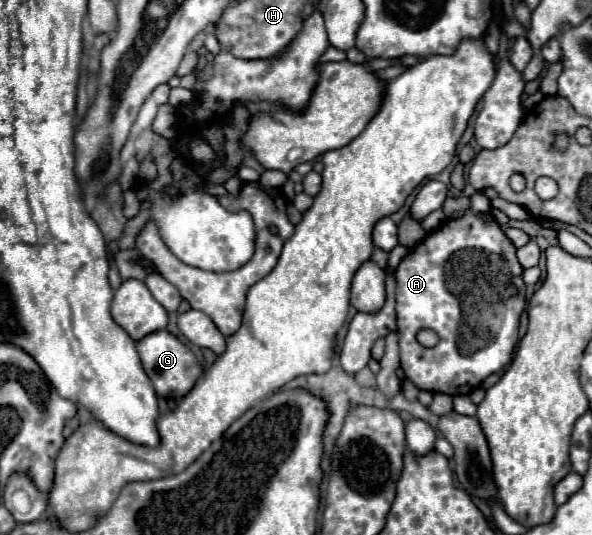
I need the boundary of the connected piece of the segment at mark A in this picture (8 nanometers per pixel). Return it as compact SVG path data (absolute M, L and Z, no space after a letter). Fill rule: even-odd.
M474 193L470 197L470 207L468 211L458 217L458 219L450 219L446 221L442 227L430 231L420 243L416 243L410 253L400 261L400 265L396 267L394 271L394 277L396 277L396 313L398 313L398 335L400 335L400 365L406 373L406 379L410 379L418 389L426 389L430 393L446 393L446 395L470 395L472 391L470 389L476 389L480 387L480 383L500 371L506 363L510 363L510 357L512 357L512 349L518 341L518 321L520 321L520 313L524 311L524 305L526 305L526 285L522 281L522 265L518 263L516 259L516 247L512 245L512 241L506 237L506 233L500 229L500 225L496 223L496 219L492 219L492 203L490 199L484 195L484 193ZM420 329L432 329L438 333L440 341L436 347L424 347L416 341L416 333Z

